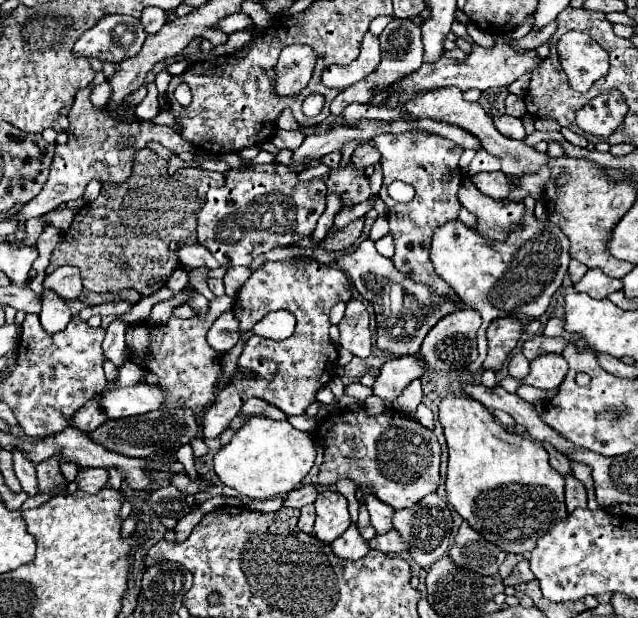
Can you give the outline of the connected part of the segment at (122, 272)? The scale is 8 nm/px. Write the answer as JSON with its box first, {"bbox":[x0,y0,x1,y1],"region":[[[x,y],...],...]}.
{"bbox":[46,149,224,295],"region":[[[148,149],[136,151],[130,179],[126,183],[104,183],[98,199],[76,213],[72,227],[62,233],[58,249],[52,251],[46,273],[50,275],[62,265],[74,265],[82,273],[84,287],[94,293],[126,287],[136,289],[140,295],[154,293],[148,281],[168,277],[172,269],[180,267],[180,259],[168,251],[168,243],[196,243],[196,217],[206,203],[206,191],[224,183],[224,173],[216,171],[202,171],[194,181],[194,167],[168,173],[162,157]]]}

